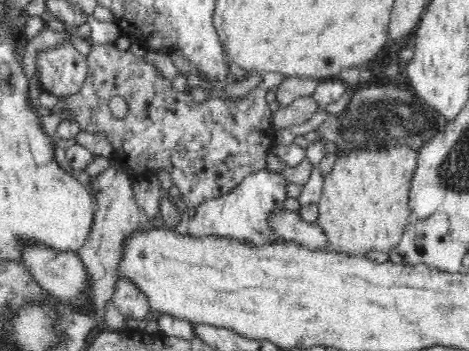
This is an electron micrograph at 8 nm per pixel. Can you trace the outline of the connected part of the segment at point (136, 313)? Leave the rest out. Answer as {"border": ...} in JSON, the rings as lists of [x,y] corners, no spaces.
{"border":[[[128,277],[116,278],[114,293],[111,295],[114,307],[119,309],[125,318],[132,318],[139,322],[146,321],[148,313],[152,311],[146,294],[142,293],[142,290],[138,289]]]}

